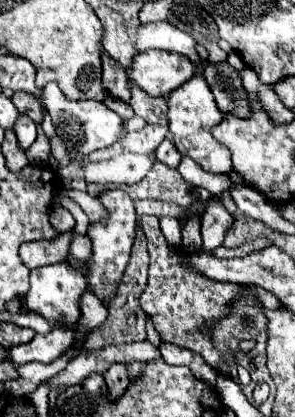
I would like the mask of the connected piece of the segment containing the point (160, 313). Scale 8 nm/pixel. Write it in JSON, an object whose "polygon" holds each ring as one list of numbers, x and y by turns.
{"polygon":[[142,216,140,226,148,238,148,254,150,254,150,268,148,268,148,286,144,288,144,294,140,296,140,308,152,316,152,322,156,330,160,332,160,338,178,346,184,346,192,352,202,354,202,358,222,374,228,374,228,366,222,362,222,356,214,346,210,344,210,336,206,330,198,330,204,322,216,320,228,312,230,300,240,292,238,284,228,282,216,282,202,274,196,274,194,270,182,266,182,250,168,248,164,242,164,236,158,226,156,216]]}

